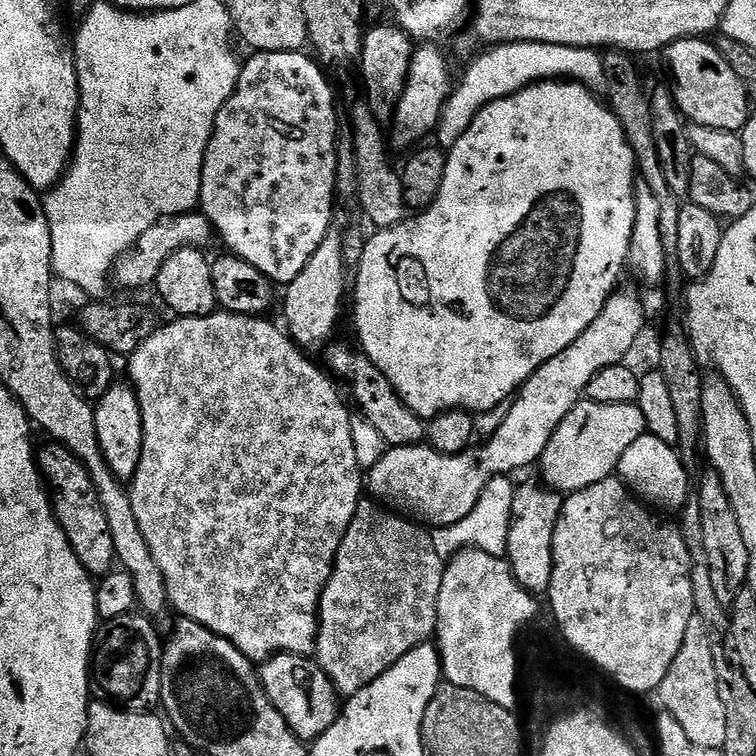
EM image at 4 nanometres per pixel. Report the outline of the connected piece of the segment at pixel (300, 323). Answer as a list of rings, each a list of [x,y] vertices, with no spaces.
[[[336,230],[329,231],[328,236],[314,250],[310,262],[302,269],[302,274],[294,282],[286,285],[288,292],[284,296],[284,320],[286,331],[292,341],[301,349],[323,349],[333,339],[332,331],[340,320],[340,307],[344,304],[344,275],[346,269],[342,258],[342,235]]]

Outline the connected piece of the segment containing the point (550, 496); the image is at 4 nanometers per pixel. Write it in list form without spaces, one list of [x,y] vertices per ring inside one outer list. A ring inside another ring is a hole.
[[[536,484],[519,485],[514,494],[514,506],[510,518],[508,535],[508,565],[512,567],[514,578],[527,592],[547,593],[552,584],[552,543],[554,526],[564,505],[561,493]]]

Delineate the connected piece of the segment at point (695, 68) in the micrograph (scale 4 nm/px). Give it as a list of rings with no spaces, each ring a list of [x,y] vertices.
[[[708,38],[676,40],[663,49],[662,57],[668,63],[668,72],[672,75],[672,98],[685,121],[703,128],[739,134],[743,132],[750,115],[748,91],[742,78],[734,74],[734,66],[726,62],[719,47],[710,41]]]

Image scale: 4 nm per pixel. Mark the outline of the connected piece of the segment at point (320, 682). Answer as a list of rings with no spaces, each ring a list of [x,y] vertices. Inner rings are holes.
[[[280,652],[263,661],[258,671],[274,710],[286,718],[286,726],[290,726],[300,740],[315,742],[322,734],[326,734],[326,730],[330,730],[330,726],[334,726],[342,704],[335,686],[315,659],[293,652]]]

